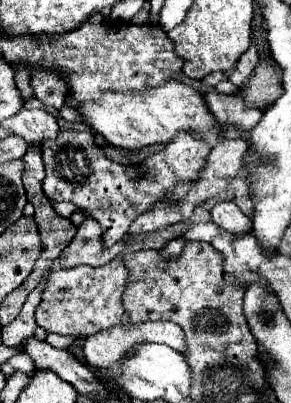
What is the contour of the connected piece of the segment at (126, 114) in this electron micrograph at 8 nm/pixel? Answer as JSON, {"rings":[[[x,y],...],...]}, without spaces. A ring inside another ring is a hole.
{"rings":[[[168,79],[158,87],[148,85],[142,91],[104,91],[100,101],[82,103],[76,109],[82,117],[82,123],[92,127],[94,133],[100,133],[106,143],[122,149],[140,149],[154,143],[168,143],[178,131],[202,133],[218,127],[200,93],[176,79]]]}

